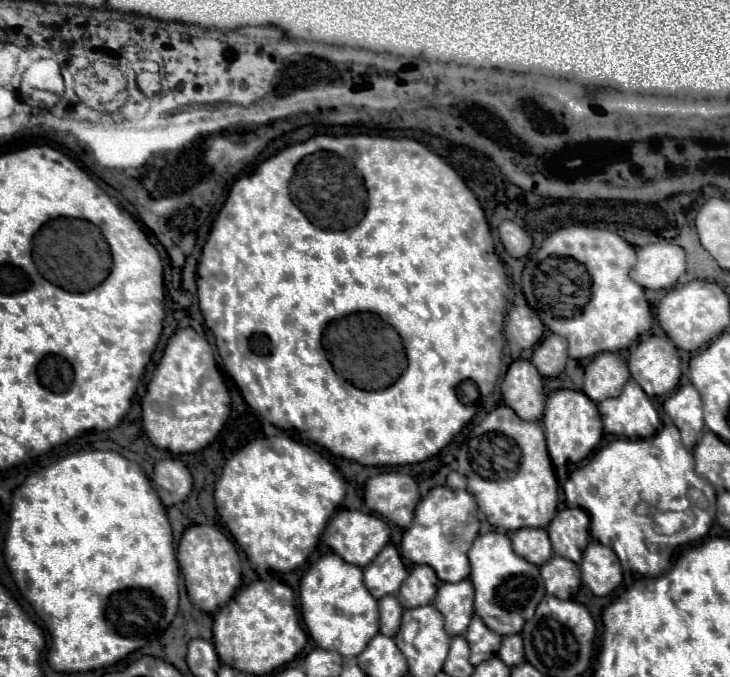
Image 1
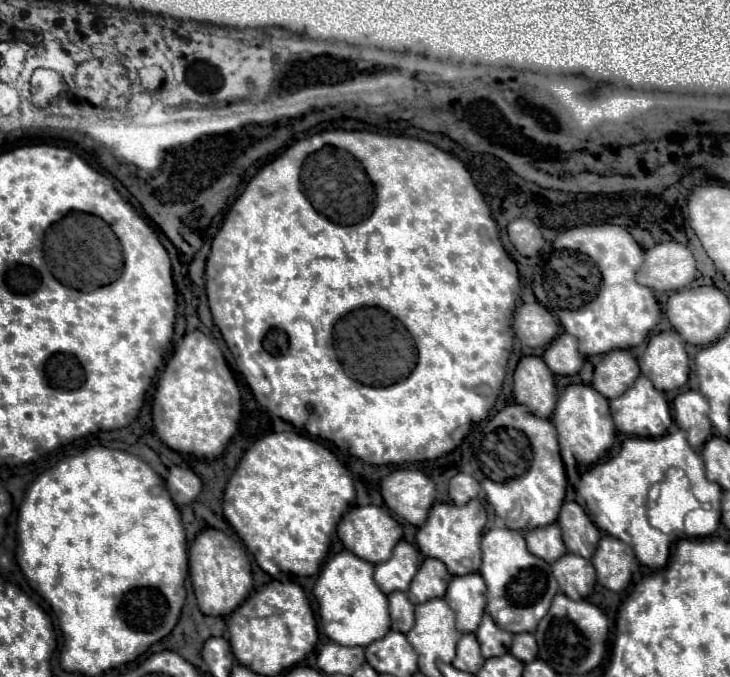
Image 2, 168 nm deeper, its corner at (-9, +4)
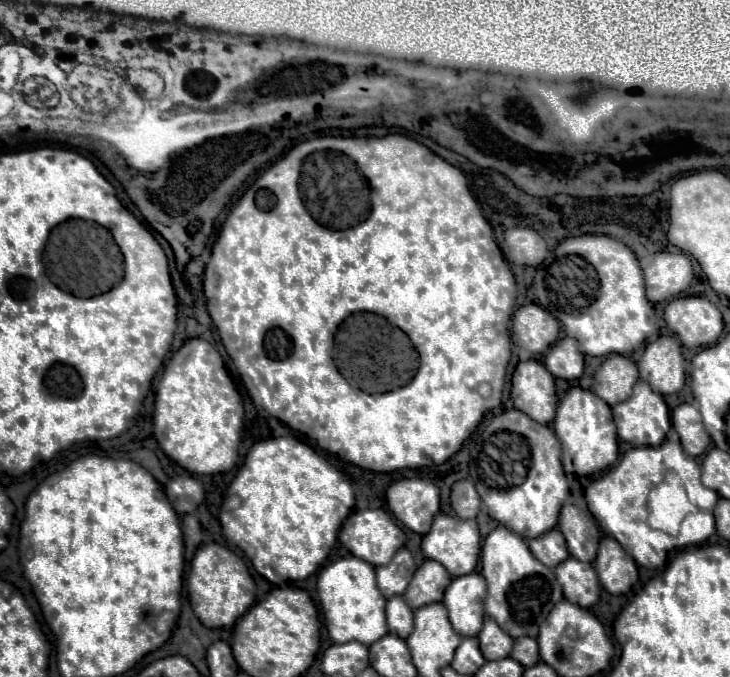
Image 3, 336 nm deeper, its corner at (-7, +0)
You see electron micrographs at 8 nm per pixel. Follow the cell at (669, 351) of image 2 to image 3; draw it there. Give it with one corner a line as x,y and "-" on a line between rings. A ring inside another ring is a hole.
661,335
649,343
637,367
639,377
649,383
655,393
671,395
685,385
685,359
681,355
681,343
673,339
673,335

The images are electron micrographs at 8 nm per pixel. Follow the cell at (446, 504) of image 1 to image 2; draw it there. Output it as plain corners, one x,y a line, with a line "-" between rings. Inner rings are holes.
477,499
469,501
465,507
457,507
453,503
435,503
429,511
429,519
425,521
425,527
419,529
417,535
419,551
425,557
441,559
447,565
451,575
467,575
479,571
481,565
479,543
481,543
485,523
487,523
485,509

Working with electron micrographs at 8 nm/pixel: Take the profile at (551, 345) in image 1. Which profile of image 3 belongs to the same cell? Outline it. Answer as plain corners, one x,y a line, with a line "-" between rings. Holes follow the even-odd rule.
565,337
557,341
545,355
545,367
553,377
559,379
579,379
583,375
583,355
577,349
577,341

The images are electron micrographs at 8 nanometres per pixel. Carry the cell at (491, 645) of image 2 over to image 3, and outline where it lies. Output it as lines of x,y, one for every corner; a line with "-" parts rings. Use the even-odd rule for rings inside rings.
489,617
485,619
483,629
477,635
477,639
479,639
479,647
483,651
483,657
487,661
509,657
511,647
513,647
513,639
507,633
503,633
499,629
499,625
493,619
489,619

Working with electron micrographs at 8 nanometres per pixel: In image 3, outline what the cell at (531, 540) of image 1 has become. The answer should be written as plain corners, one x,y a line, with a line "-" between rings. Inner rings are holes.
555,527
547,533
543,533
541,537
537,539
529,539
529,549
531,553
547,567
555,569
563,559
569,557
567,553
567,545
565,545
565,539
561,535
561,531

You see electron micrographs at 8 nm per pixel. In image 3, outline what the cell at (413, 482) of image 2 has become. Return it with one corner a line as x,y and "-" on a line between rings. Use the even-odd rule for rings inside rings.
401,479
387,487
387,505
391,513
411,531
425,535
439,511
437,487
423,479

